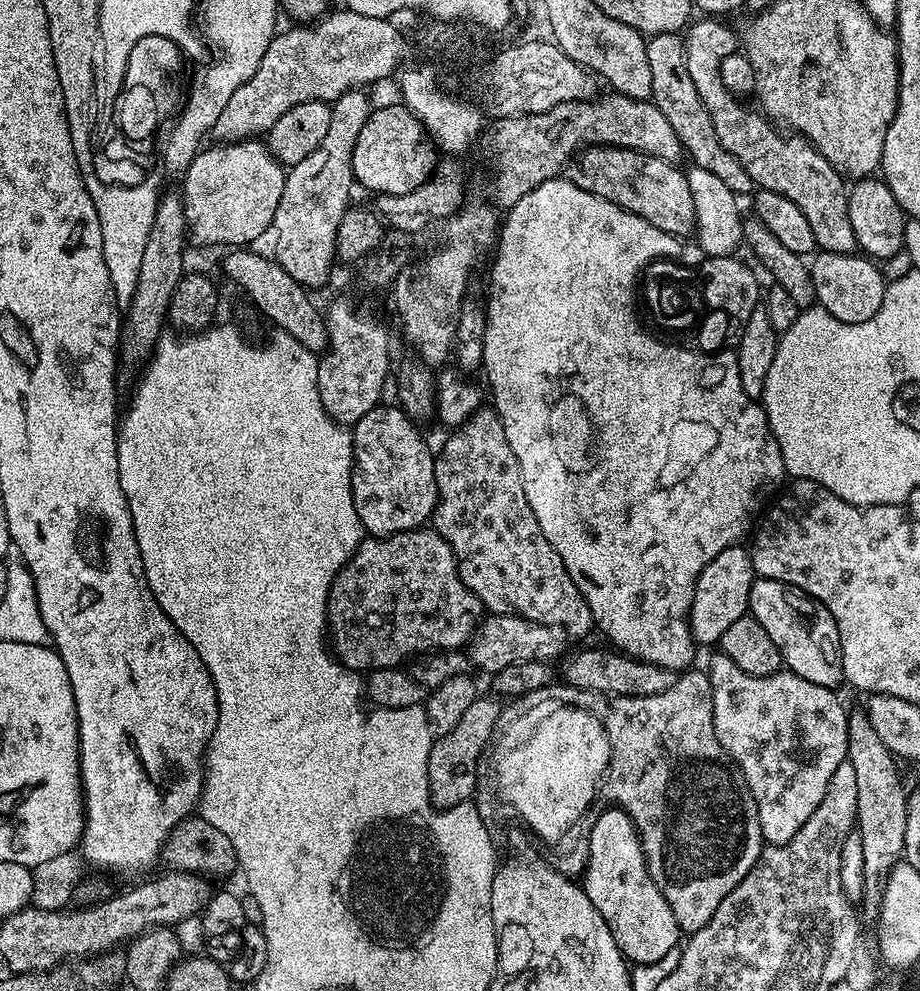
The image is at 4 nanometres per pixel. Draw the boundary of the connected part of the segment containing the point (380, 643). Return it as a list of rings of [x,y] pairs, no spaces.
[[[421,526],[414,530],[399,532],[393,536],[368,536],[356,547],[356,552],[344,563],[344,568],[336,575],[334,582],[328,591],[328,634],[331,651],[340,663],[354,672],[367,674],[379,668],[398,668],[405,662],[426,653],[437,650],[460,650],[471,641],[476,629],[480,627],[480,621],[485,615],[486,609],[480,600],[462,582],[460,572],[456,568],[456,556],[450,550],[450,546],[442,539],[436,529],[431,526]]]

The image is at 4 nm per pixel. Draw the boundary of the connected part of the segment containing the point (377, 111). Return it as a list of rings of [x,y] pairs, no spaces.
[[[395,103],[385,108],[373,107],[354,143],[352,174],[355,183],[369,188],[372,194],[406,194],[426,183],[434,172],[436,156],[423,124],[403,103]]]

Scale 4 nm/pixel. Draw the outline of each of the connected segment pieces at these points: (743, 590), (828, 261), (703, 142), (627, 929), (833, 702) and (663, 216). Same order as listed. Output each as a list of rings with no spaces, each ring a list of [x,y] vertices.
[[[744,546],[722,550],[722,554],[718,554],[718,558],[714,558],[714,562],[710,562],[702,570],[702,574],[698,574],[696,584],[692,587],[690,613],[692,638],[697,645],[719,645],[727,628],[748,612],[748,598],[753,579],[752,553]]]
[[[817,251],[811,257],[812,281],[816,291],[816,304],[826,309],[834,318],[847,324],[866,322],[878,314],[886,287],[886,279],[880,273],[881,265],[856,252]]]
[[[663,32],[651,37],[645,48],[653,87],[650,99],[658,106],[658,110],[662,110],[662,114],[666,114],[666,122],[670,122],[674,134],[678,134],[680,147],[692,159],[691,163],[719,177],[732,192],[751,193],[754,185],[750,174],[746,174],[746,170],[742,170],[742,162],[738,162],[738,158],[734,158],[734,154],[730,154],[730,150],[726,150],[722,142],[718,142],[714,122],[710,122],[710,110],[706,110],[706,102],[702,102],[694,82],[690,79],[690,70],[686,70],[683,39],[677,33]]]
[[[611,807],[593,822],[592,829],[587,829],[589,858],[582,887],[590,902],[594,902],[594,910],[606,918],[606,926],[610,926],[610,934],[614,934],[614,942],[625,960],[633,965],[658,962],[658,958],[671,957],[677,951],[682,933],[670,902],[666,902],[648,872],[634,822],[623,808]]]
[[[716,654],[716,657],[706,665],[706,671],[708,673],[708,681],[712,687],[714,734],[718,734],[718,742],[722,742],[726,754],[740,768],[749,786],[750,794],[753,795],[754,802],[757,803],[758,822],[765,841],[768,844],[790,842],[790,838],[794,838],[794,834],[798,834],[798,830],[802,830],[806,818],[810,818],[810,814],[814,814],[814,810],[818,810],[818,802],[822,802],[822,794],[826,794],[826,786],[830,782],[834,770],[838,770],[838,766],[845,763],[848,759],[849,709],[847,707],[844,708],[843,702],[836,697],[837,693],[833,689],[826,686],[814,686],[814,682],[806,682],[806,678],[798,678],[798,674],[787,670],[781,670],[769,676],[746,674],[744,670],[738,670],[738,666],[734,666],[734,662],[730,658],[726,658],[723,654]]]
[[[588,146],[568,161],[566,179],[582,190],[646,218],[646,222],[650,222],[650,226],[658,226],[658,230],[666,230],[671,236],[687,238],[693,235],[696,226],[694,199],[687,175],[676,167],[675,163],[629,148]]]

